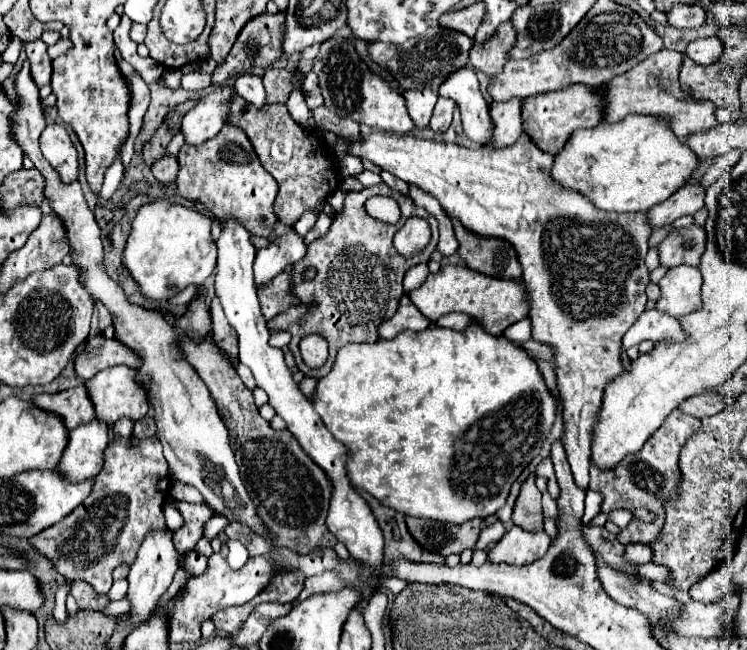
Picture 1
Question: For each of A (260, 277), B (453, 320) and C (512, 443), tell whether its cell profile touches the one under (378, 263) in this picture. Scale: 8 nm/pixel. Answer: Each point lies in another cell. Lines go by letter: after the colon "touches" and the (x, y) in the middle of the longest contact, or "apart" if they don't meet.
A: touches (302, 257)
B: apart
C: touches (341, 348)

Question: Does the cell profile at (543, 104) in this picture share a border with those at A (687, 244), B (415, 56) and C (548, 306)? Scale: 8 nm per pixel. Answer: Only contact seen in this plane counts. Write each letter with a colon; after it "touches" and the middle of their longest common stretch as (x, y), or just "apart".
A: apart
B: apart
C: touches (536, 145)

